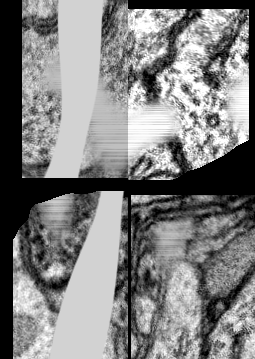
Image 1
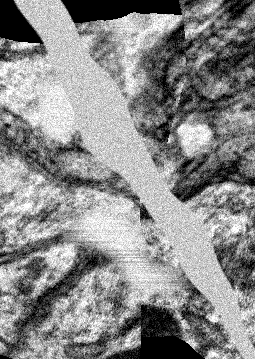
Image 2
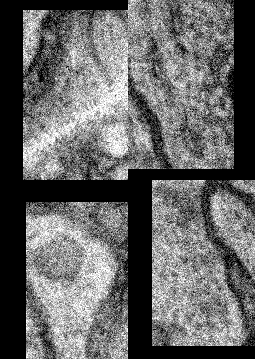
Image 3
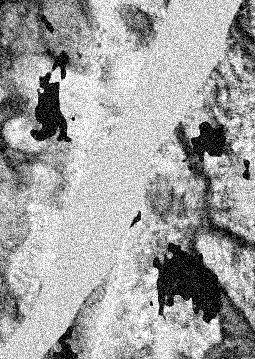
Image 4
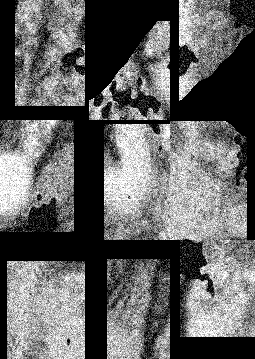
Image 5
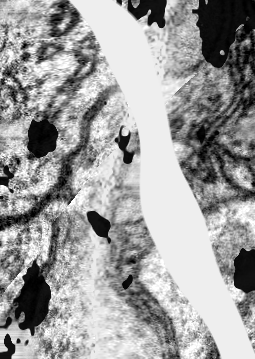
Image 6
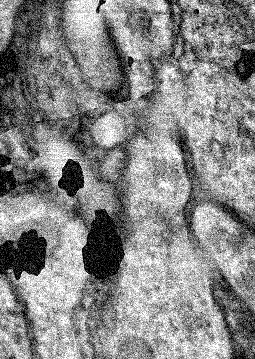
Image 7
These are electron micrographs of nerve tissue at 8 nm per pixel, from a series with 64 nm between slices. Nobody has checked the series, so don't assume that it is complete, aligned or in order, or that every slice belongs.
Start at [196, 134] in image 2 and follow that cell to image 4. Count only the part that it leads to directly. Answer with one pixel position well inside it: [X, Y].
[17, 134]

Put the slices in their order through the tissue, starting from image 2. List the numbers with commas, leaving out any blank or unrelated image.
2, 7, 3, 6, 1, 5, 4

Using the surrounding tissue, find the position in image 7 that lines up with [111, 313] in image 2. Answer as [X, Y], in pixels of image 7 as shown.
[233, 151]

